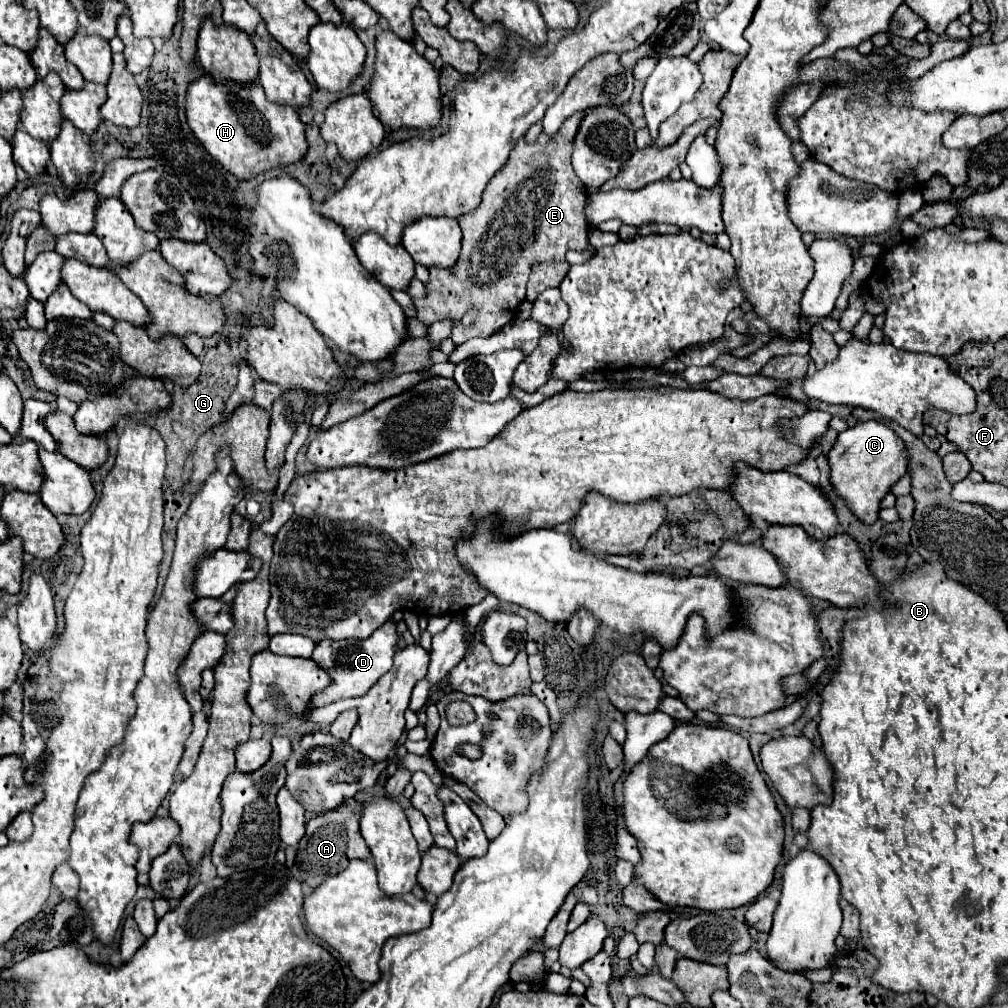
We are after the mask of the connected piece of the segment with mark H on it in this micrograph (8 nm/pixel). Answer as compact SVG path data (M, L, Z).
M208 73L190 81L186 91L186 119L194 137L208 153L238 179L250 179L262 171L296 163L304 157L308 143L296 109L266 99L258 83L216 83Z

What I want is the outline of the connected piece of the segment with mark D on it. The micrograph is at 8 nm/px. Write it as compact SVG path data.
M386 621L368 639L344 639L344 641L328 641L326 639L326 641L320 641L312 653L312 661L328 673L330 685L326 689L314 693L308 701L308 705L312 709L324 707L334 701L340 701L346 697L360 697L362 693L366 693L384 673L390 671L392 657L396 653L396 643L398 643L398 635L396 635L394 621Z

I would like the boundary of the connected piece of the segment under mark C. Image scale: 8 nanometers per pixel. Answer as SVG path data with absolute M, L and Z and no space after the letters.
M860 421L842 431L828 455L832 469L832 485L836 493L850 505L850 509L866 523L878 519L880 501L904 473L910 453L896 431L880 421Z

